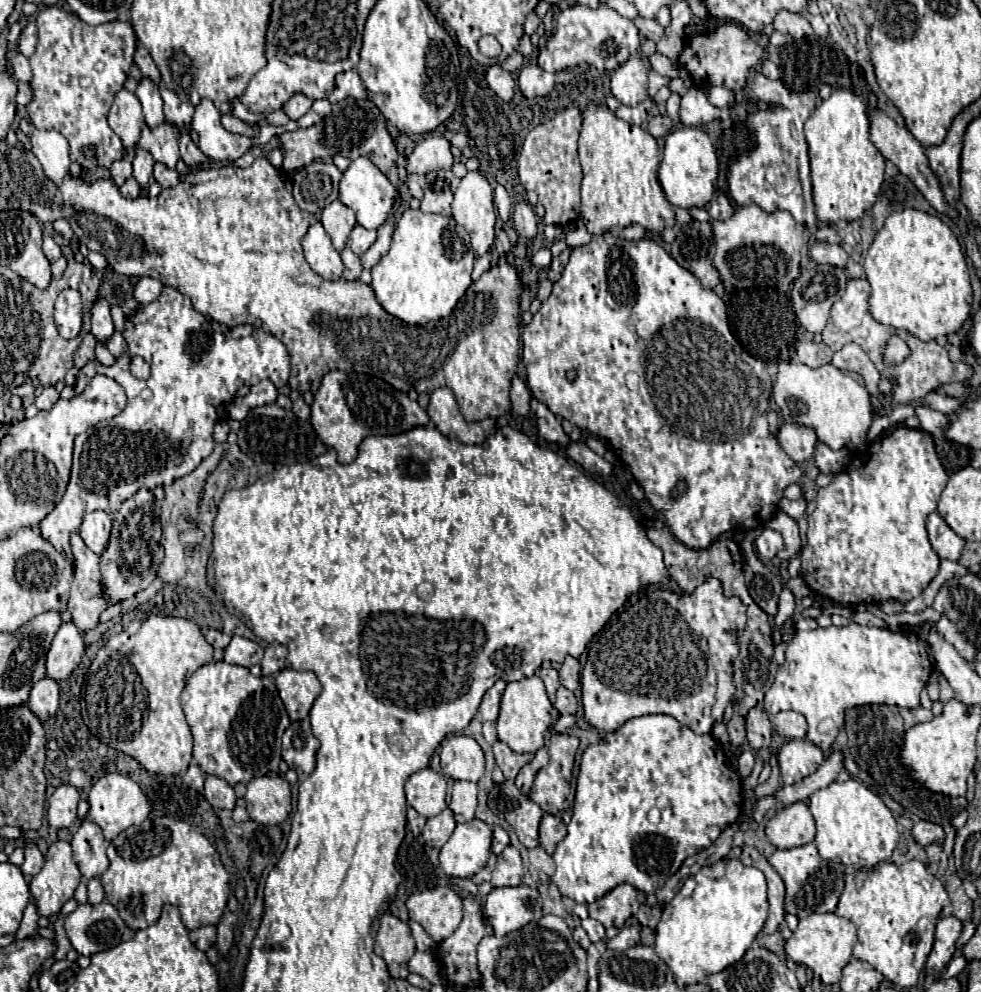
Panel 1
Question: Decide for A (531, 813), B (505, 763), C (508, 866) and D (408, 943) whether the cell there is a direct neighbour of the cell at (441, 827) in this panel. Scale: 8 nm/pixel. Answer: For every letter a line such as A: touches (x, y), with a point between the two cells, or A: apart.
A: apart
B: apart
C: apart
D: apart

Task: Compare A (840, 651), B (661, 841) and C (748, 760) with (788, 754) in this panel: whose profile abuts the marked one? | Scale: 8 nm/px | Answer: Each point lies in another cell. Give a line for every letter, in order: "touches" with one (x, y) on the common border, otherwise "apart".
A: touches (817, 746)
B: apart
C: apart

